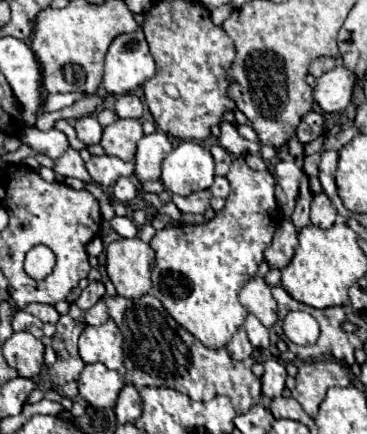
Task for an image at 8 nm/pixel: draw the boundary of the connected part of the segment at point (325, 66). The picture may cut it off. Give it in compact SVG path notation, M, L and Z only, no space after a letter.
M318 57L318 59L312 61L312 65L310 65L310 75L320 77L320 75L324 75L328 69L332 69L334 65L336 65L336 61L334 61L332 57Z

